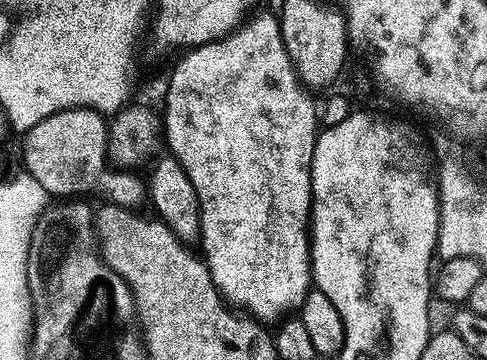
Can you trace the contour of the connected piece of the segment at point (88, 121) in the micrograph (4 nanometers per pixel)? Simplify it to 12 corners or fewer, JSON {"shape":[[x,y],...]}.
{"shape":[[64,109],[25,132],[25,170],[52,197],[91,192],[110,129]]}

